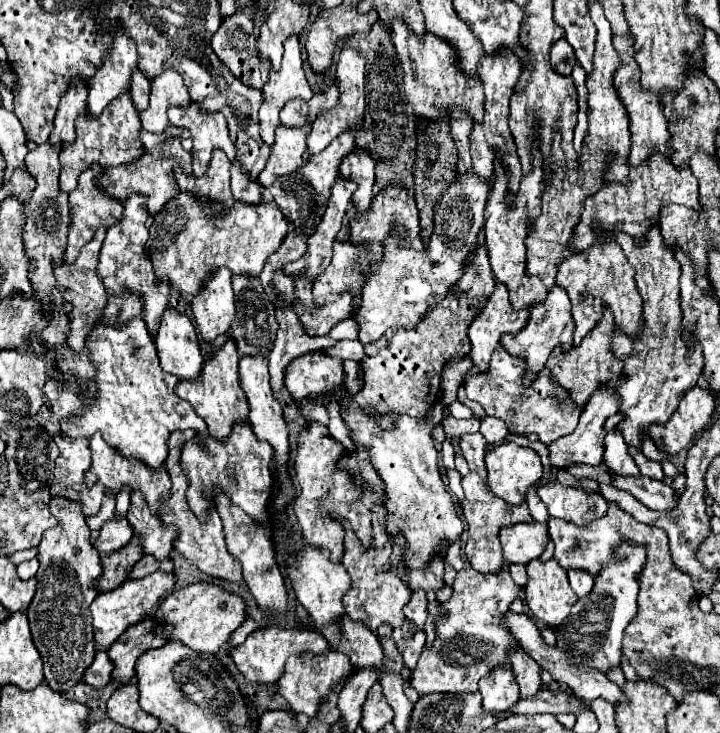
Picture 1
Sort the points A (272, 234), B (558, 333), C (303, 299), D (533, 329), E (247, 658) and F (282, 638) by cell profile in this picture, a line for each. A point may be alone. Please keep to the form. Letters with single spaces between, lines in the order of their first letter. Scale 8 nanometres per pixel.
A
B D
C
E F

